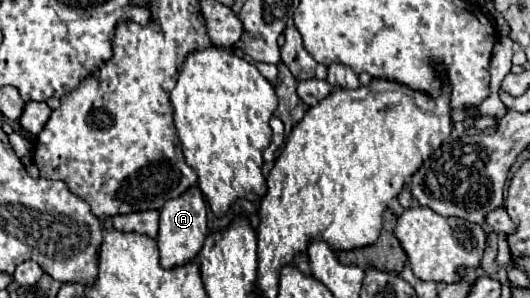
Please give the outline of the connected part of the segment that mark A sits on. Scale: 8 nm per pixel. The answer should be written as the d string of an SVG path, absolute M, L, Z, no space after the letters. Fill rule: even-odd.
M194 185L180 197L166 201L160 211L160 229L156 237L160 249L160 265L164 265L164 269L170 269L172 265L184 265L184 261L192 261L200 253L206 235L208 235L206 201L200 187Z

